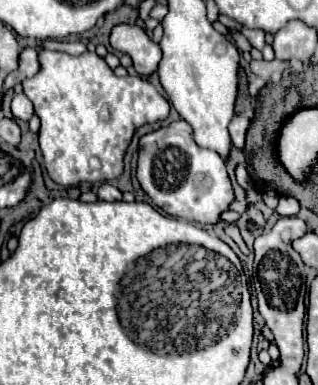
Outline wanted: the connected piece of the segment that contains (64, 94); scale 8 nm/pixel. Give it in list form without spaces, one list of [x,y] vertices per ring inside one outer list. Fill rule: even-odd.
[[[44,49],[44,65],[36,77],[28,77],[22,81],[24,93],[34,105],[35,114],[40,117],[41,126],[38,132],[39,146],[42,151],[44,167],[50,179],[62,187],[72,187],[82,181],[110,181],[116,179],[124,169],[124,153],[126,147],[144,123],[156,123],[168,117],[170,105],[168,101],[154,89],[154,85],[146,79],[126,75],[116,77],[108,67],[104,57],[84,51],[82,55],[68,55],[62,51],[46,51]],[[96,157],[100,167],[94,169],[90,159]]]

